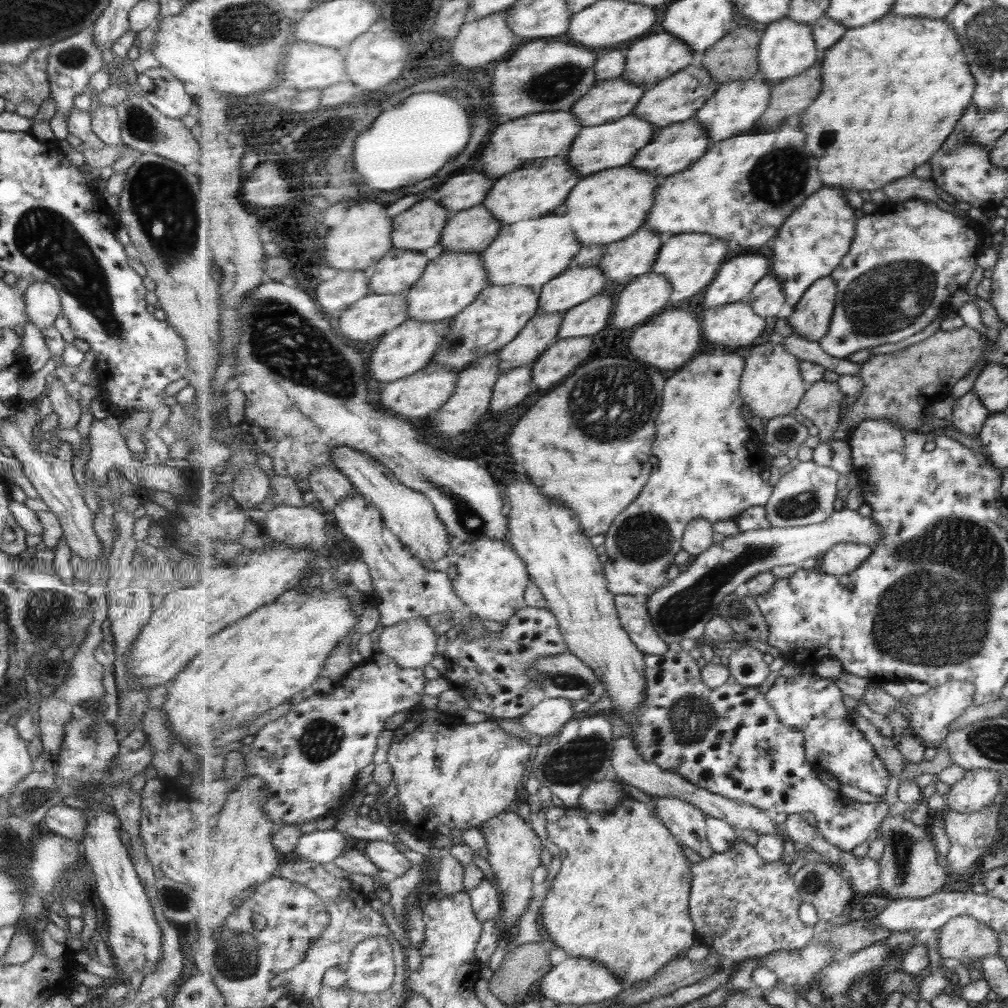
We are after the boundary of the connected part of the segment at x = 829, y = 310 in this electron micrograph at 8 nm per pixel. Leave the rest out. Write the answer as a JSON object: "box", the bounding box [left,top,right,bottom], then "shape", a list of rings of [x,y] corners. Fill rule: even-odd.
{"box":[788,275,839,344],"shape":[[[830,275],[816,281],[788,318],[794,332],[812,342],[821,344],[831,329],[835,316],[839,286]]]}

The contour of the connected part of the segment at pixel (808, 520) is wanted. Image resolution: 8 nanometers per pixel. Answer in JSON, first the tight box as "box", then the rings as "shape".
{"box":[767,461,842,527],"shape":[[[816,461],[801,462],[785,473],[775,486],[771,501],[767,504],[767,519],[773,527],[809,526],[828,521],[836,510],[839,497],[839,480],[842,473],[831,466],[820,466]]]}

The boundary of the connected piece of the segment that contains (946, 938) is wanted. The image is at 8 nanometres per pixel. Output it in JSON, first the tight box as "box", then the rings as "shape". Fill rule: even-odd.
{"box":[939,915,999,958],"shape":[[[970,915],[957,916],[941,928],[939,952],[943,958],[999,956],[997,931]]]}

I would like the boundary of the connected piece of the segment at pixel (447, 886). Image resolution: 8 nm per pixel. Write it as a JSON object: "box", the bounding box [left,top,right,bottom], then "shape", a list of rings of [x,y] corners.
{"box":[436,850,467,896],"shape":[[[444,850],[440,869],[436,870],[438,894],[454,896],[456,893],[467,891],[465,885],[466,866],[462,864],[451,851]]]}

